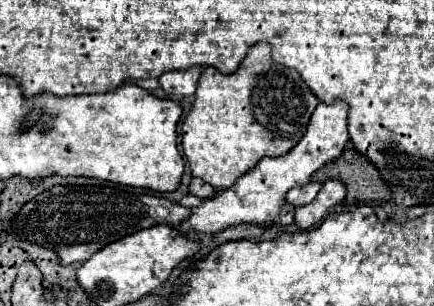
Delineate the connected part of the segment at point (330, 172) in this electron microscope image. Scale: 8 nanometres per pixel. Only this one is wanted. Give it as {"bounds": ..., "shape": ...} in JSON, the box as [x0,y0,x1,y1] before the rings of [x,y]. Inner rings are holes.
{"bounds":[311,142,391,206],"shape":[[[351,142],[345,146],[343,156],[325,164],[321,170],[317,170],[311,176],[313,182],[327,182],[327,180],[339,180],[347,188],[345,206],[359,206],[359,204],[383,204],[391,200],[391,192],[381,180],[375,166],[363,158],[361,154],[355,154],[355,148]]]}

